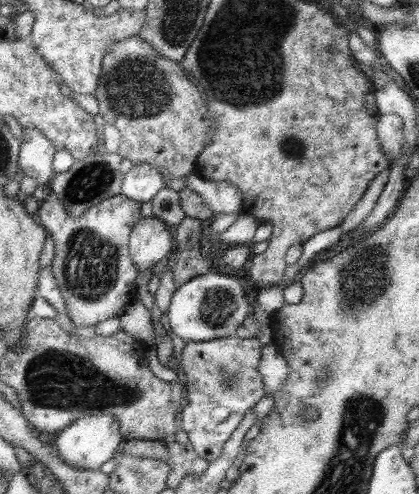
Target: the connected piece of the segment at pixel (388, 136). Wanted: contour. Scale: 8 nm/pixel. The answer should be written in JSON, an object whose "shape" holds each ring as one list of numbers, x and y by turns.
{"shape":[[378,115,375,126,376,139,388,164,394,164,402,152,402,121,396,115]]}

